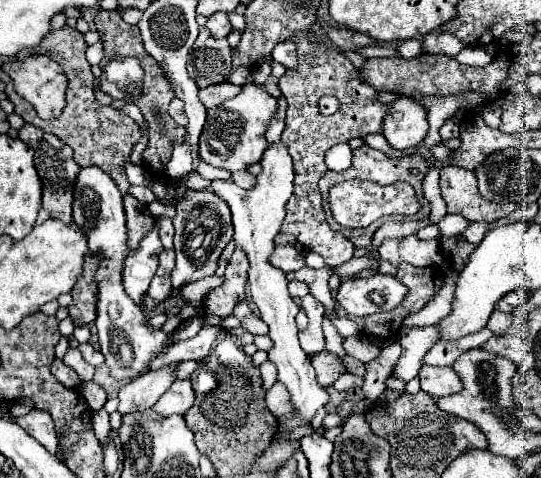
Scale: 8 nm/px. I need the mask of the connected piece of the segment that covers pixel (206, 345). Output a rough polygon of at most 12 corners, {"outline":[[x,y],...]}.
{"outline":[[204,325],[196,337],[174,343],[150,369],[170,361],[204,359],[222,325]]}

